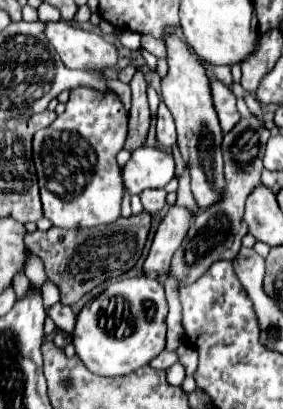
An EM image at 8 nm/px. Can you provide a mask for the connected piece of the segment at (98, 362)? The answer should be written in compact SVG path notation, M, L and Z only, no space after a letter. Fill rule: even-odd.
M136 276L114 282L80 310L72 336L76 354L98 376L126 376L150 364L164 350L166 314L164 286L156 278Z

